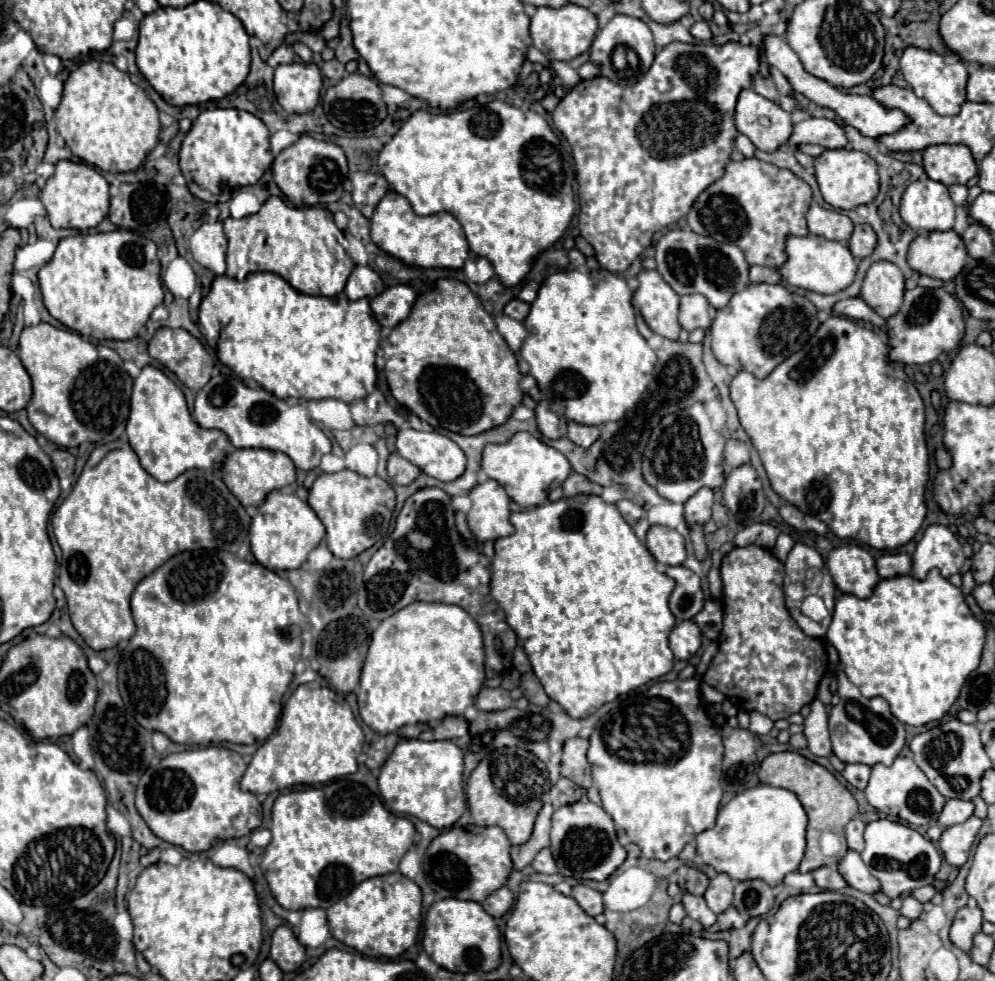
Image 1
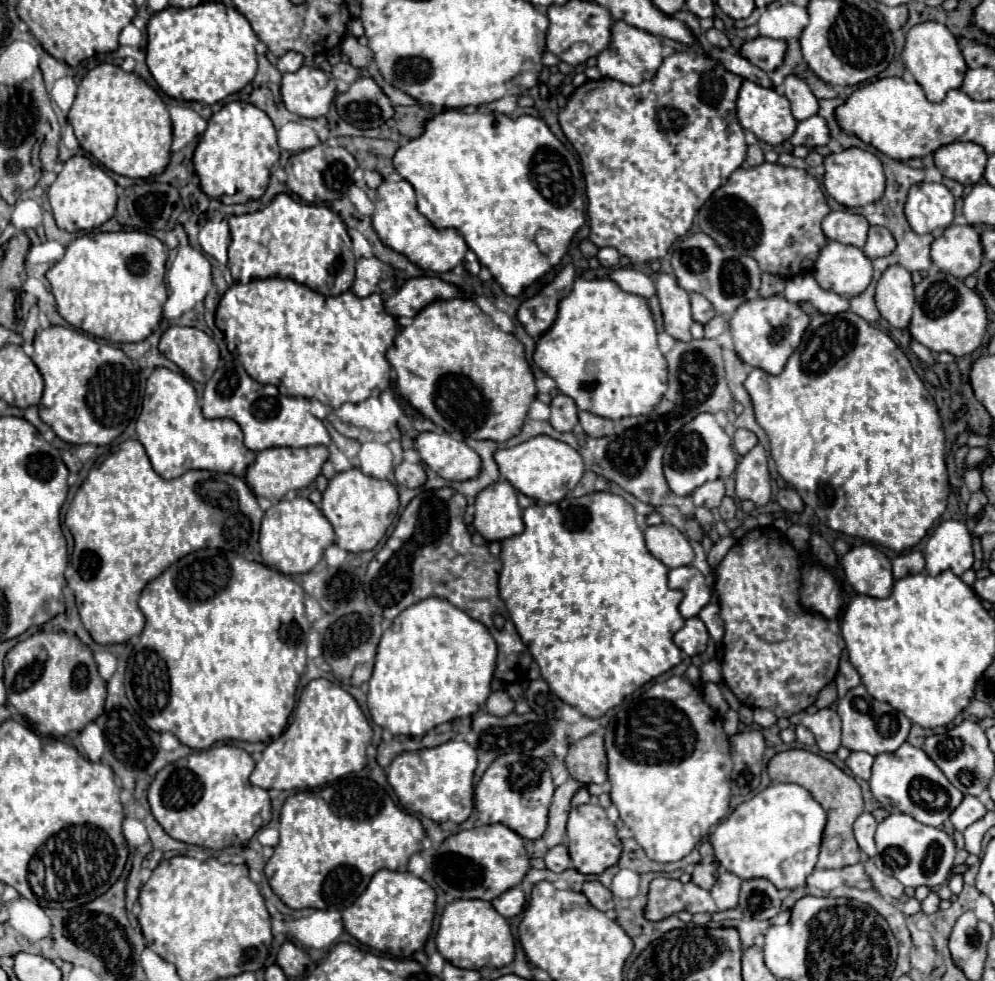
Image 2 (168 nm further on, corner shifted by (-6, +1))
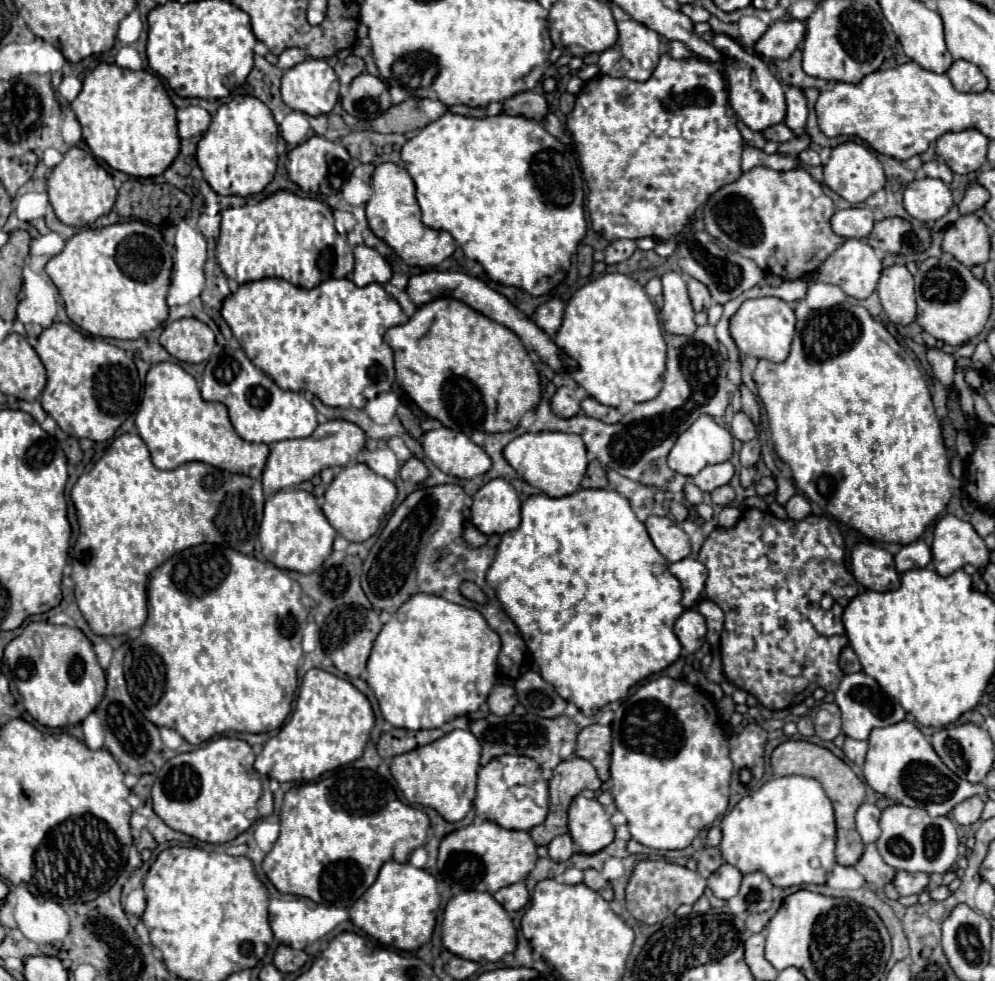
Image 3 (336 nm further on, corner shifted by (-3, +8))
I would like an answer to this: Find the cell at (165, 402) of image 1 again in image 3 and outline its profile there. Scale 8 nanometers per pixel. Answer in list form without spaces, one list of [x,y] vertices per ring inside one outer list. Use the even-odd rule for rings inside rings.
[[[177,363],[151,365],[145,381],[145,395],[135,417],[135,427],[149,447],[151,461],[157,469],[175,469],[189,461],[201,461],[223,471],[261,477],[269,447],[241,439],[227,415],[223,403],[207,403],[201,399],[197,381]]]

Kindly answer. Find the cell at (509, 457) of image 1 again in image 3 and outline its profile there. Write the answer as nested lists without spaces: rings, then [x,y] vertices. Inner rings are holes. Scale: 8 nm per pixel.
[[[561,431],[519,435],[503,449],[503,457],[515,469],[515,473],[519,473],[531,487],[543,491],[549,497],[563,497],[575,493],[589,465],[583,439],[579,435]]]

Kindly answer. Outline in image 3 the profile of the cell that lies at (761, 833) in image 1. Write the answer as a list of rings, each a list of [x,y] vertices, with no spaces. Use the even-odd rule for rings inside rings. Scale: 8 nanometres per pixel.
[[[777,777],[767,781],[759,791],[753,795],[743,797],[721,821],[721,855],[723,859],[737,867],[741,873],[761,871],[765,873],[773,885],[777,887],[793,887],[803,883],[817,883],[825,881],[825,875],[835,867],[833,863],[833,849],[835,849],[835,817],[831,801],[827,799],[821,785],[811,777]]]

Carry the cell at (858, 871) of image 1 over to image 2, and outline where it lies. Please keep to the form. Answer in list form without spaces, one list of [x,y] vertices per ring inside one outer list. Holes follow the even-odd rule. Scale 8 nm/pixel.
[[[866,860],[864,866],[866,866],[868,874],[870,874],[870,880],[872,880],[876,892],[886,894],[886,896],[892,896],[892,898],[900,898],[904,894],[904,886],[896,878],[890,878],[890,876],[882,874],[870,860]]]

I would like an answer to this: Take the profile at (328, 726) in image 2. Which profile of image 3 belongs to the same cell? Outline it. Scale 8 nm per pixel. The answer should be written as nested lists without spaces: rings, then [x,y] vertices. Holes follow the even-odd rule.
[[[323,669],[305,673],[291,719],[271,737],[255,759],[255,771],[285,781],[313,781],[321,773],[351,763],[363,755],[365,743],[373,729],[373,711],[367,697],[349,681]]]

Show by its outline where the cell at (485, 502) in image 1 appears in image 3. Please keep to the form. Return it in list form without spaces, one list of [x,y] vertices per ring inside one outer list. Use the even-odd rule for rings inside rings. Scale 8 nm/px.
[[[491,479],[475,495],[471,521],[485,535],[503,535],[521,523],[521,501],[517,491],[505,479]]]

